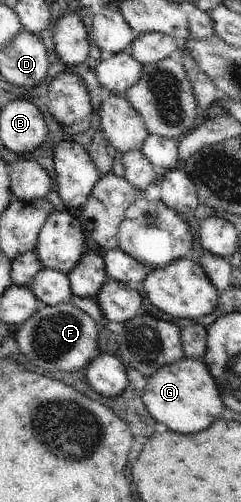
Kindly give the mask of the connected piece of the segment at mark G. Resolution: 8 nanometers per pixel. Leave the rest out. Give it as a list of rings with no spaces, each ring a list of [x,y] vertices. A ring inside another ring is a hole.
[[[185,357],[175,361],[175,363],[169,363],[169,365],[161,367],[148,378],[147,385],[145,385],[142,393],[142,399],[153,419],[156,419],[159,423],[164,423],[171,431],[177,431],[177,433],[197,433],[197,431],[203,431],[215,419],[220,419],[220,415],[225,409],[217,382],[209,373],[205,362],[201,359]]]

